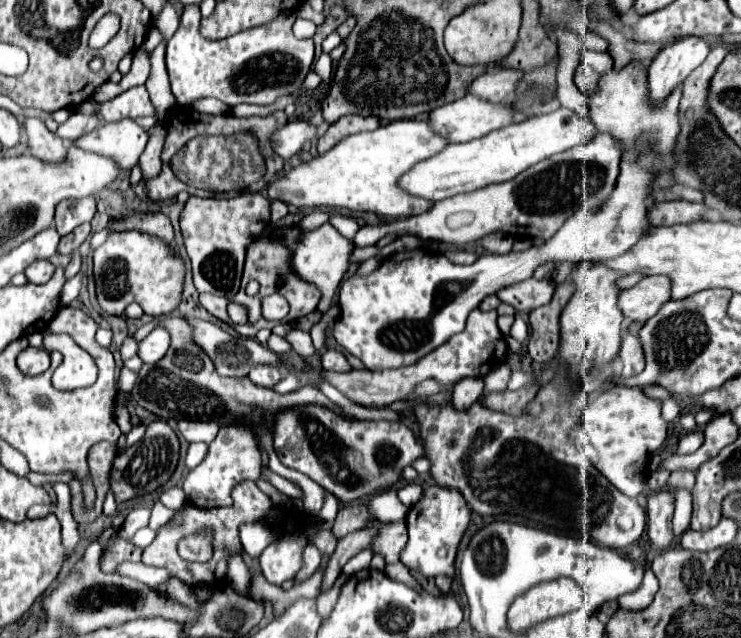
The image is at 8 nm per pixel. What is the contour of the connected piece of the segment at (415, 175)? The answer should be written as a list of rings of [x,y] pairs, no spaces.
[[[559,107],[547,115],[537,115],[523,123],[507,125],[505,129],[489,133],[481,139],[473,139],[469,143],[451,143],[449,149],[443,149],[437,157],[421,161],[409,173],[405,173],[405,177],[401,177],[401,187],[417,197],[441,201],[459,193],[481,189],[491,183],[509,181],[539,161],[591,141],[595,133],[597,129],[593,123],[571,109]]]

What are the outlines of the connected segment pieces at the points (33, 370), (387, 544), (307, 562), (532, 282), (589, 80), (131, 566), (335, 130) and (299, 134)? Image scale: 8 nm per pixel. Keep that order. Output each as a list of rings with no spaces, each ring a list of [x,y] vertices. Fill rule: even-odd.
[[[27,347],[19,357],[17,357],[17,367],[23,375],[33,377],[49,369],[49,353],[43,349]]]
[[[373,521],[371,525],[381,525],[379,535],[373,539],[373,553],[383,553],[387,565],[397,563],[403,547],[407,545],[407,527],[405,521],[395,521],[395,523],[381,523]]]
[[[307,543],[303,549],[303,565],[299,569],[299,573],[295,575],[295,585],[301,585],[303,581],[307,581],[319,567],[321,563],[321,553],[313,543]]]
[[[527,279],[509,287],[503,287],[497,291],[497,297],[503,303],[513,305],[517,311],[533,311],[541,305],[547,305],[555,293],[555,283],[549,281],[537,281],[537,279]]]
[[[583,63],[574,72],[574,83],[582,93],[589,93],[589,89],[593,89],[593,81],[597,81],[597,73],[588,65]]]
[[[123,563],[123,565],[119,565],[117,571],[125,577],[133,577],[133,579],[147,583],[147,585],[165,585],[173,577],[171,571],[149,567],[145,563]]]
[[[345,115],[341,117],[337,123],[333,123],[327,133],[323,137],[319,137],[317,149],[319,153],[327,153],[329,149],[333,149],[337,145],[337,141],[353,135],[353,133],[361,133],[361,131],[373,131],[381,125],[381,121],[377,117],[363,117],[363,115]]]
[[[293,119],[273,135],[273,149],[279,157],[289,159],[297,155],[311,139],[317,139],[317,127],[307,119]]]

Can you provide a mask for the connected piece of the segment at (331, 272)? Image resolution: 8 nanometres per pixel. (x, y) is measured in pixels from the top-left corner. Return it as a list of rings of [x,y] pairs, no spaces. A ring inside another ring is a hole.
[[[323,223],[319,229],[309,231],[309,233],[301,233],[295,227],[283,229],[279,233],[279,241],[283,241],[283,245],[287,245],[289,249],[293,249],[293,269],[297,269],[297,273],[301,273],[301,277],[305,277],[305,281],[315,283],[321,289],[321,301],[317,311],[325,313],[331,303],[333,297],[339,289],[339,283],[343,281],[349,265],[351,265],[351,255],[353,255],[353,241],[349,241],[347,237],[343,237],[341,233],[337,233],[335,227],[331,227],[331,223]]]

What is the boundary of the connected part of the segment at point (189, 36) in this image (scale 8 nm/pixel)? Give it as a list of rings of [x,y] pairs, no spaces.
[[[187,5],[177,33],[167,41],[165,53],[169,83],[177,103],[191,105],[197,99],[215,97],[229,107],[239,103],[271,105],[279,97],[291,95],[297,97],[297,105],[311,105],[311,89],[301,93],[301,87],[313,63],[313,39],[297,39],[291,31],[293,21],[295,13],[281,13],[265,25],[213,41],[199,33],[199,7]]]

